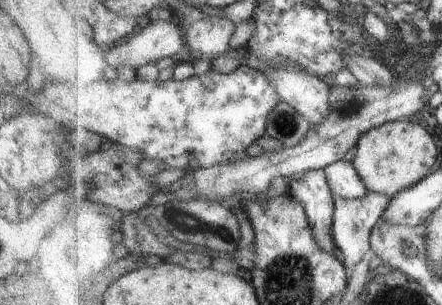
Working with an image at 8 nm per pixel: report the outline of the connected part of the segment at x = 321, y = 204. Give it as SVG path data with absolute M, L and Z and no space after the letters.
M312 169L307 171L300 180L291 180L288 193L305 205L318 245L321 245L326 253L335 257L334 251L339 250L334 241L334 233L332 233L335 195L328 183L326 169Z

